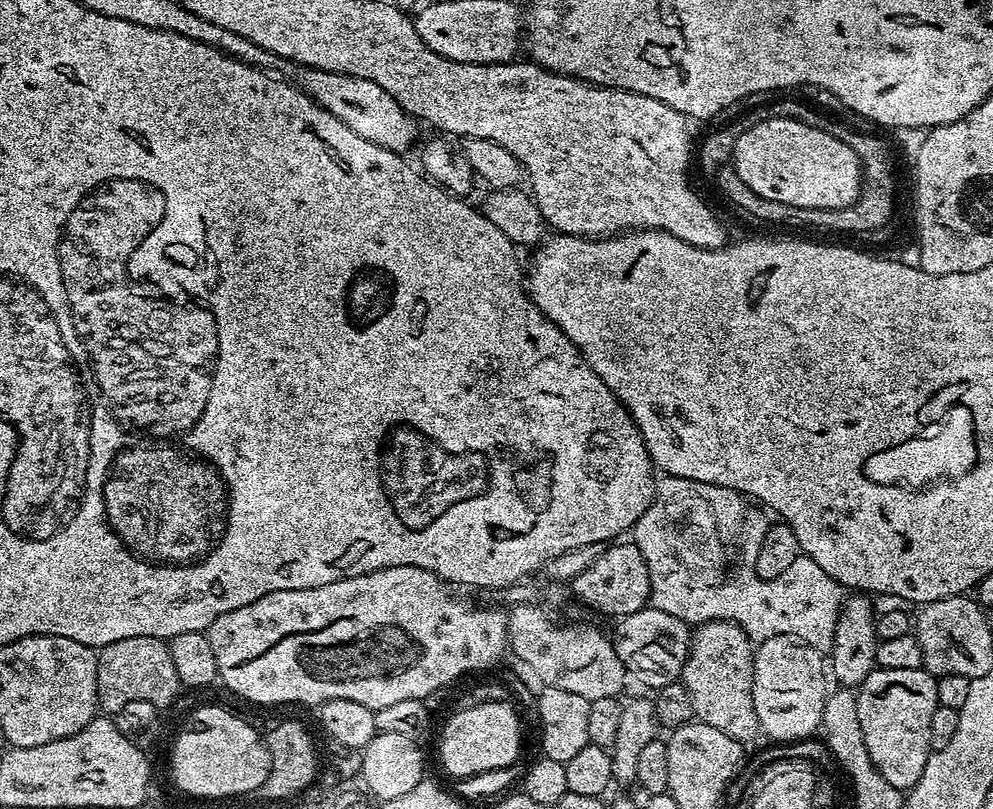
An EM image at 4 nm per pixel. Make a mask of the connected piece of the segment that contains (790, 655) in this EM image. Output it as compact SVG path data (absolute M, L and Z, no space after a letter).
M776 636L755 645L752 657L752 701L760 732L772 739L769 741L806 740L819 729L826 695L824 676L826 680L825 657L801 640Z

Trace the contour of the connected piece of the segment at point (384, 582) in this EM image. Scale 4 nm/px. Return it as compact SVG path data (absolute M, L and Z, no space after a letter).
M390 566L383 568L377 572L370 574L362 574L354 578L346 578L338 582L330 582L326 586L314 586L306 590L278 590L266 594L262 598L258 598L254 602L250 602L250 606L242 606L238 610L230 610L226 614L222 614L218 618L214 618L214 622L206 629L206 635L210 646L214 646L214 658L218 658L218 680L222 685L225 684L230 691L236 696L241 696L244 700L253 700L256 704L312 704L311 706L319 706L322 702L333 700L334 698L350 698L350 702L362 702L362 706L366 706L371 712L382 710L382 706L391 706L394 702L406 702L406 698L414 698L415 700L424 700L432 690L439 688L448 688L451 680L456 680L459 676L464 676L467 672L480 672L483 668L488 668L491 664L496 664L500 660L500 655L506 652L508 648L508 612L500 608L471 608L468 604L463 604L458 597L452 596L453 589L449 587L445 581L441 580L435 572L430 570L422 570L418 566Z

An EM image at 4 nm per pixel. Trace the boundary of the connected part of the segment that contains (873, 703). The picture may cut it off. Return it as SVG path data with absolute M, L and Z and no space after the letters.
M875 668L860 684L856 692L858 702L858 722L862 722L862 738L866 738L866 750L874 766L890 782L890 786L907 790L922 778L922 770L928 761L930 751L930 718L934 718L937 677L923 668L918 670L886 670Z

